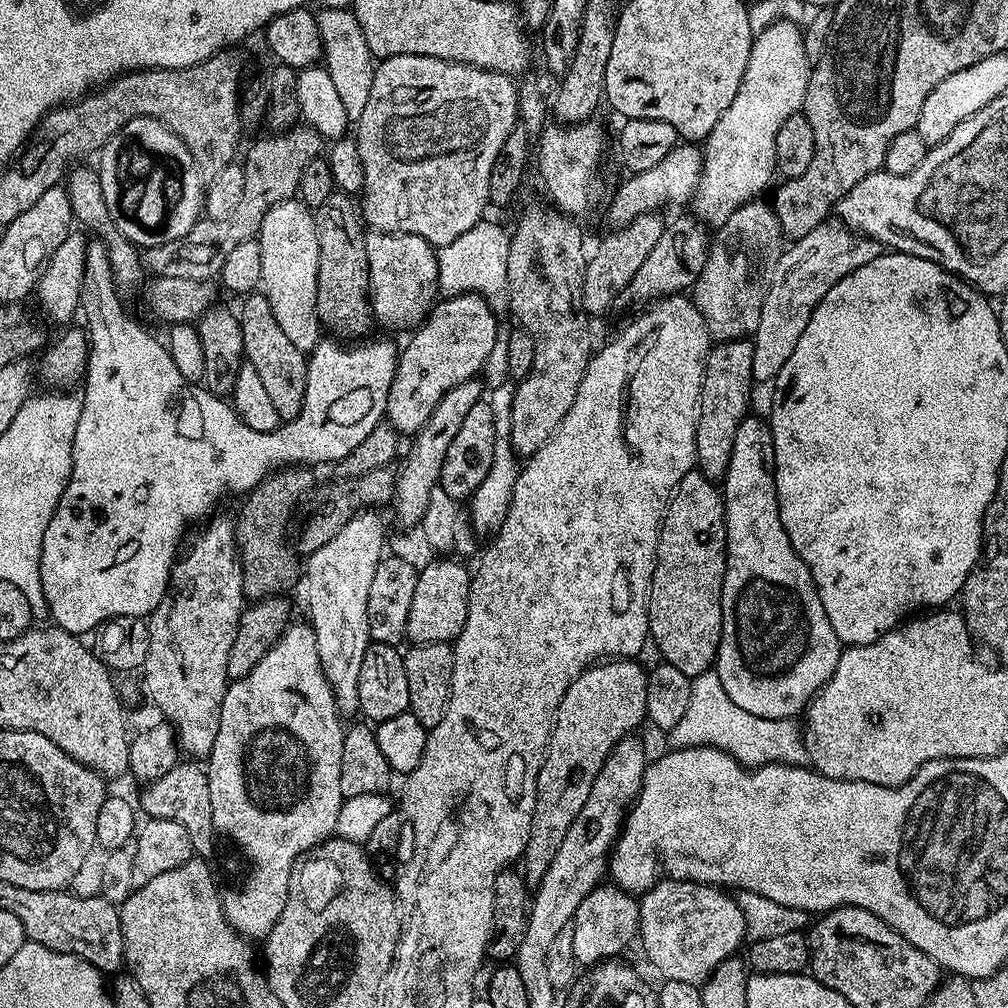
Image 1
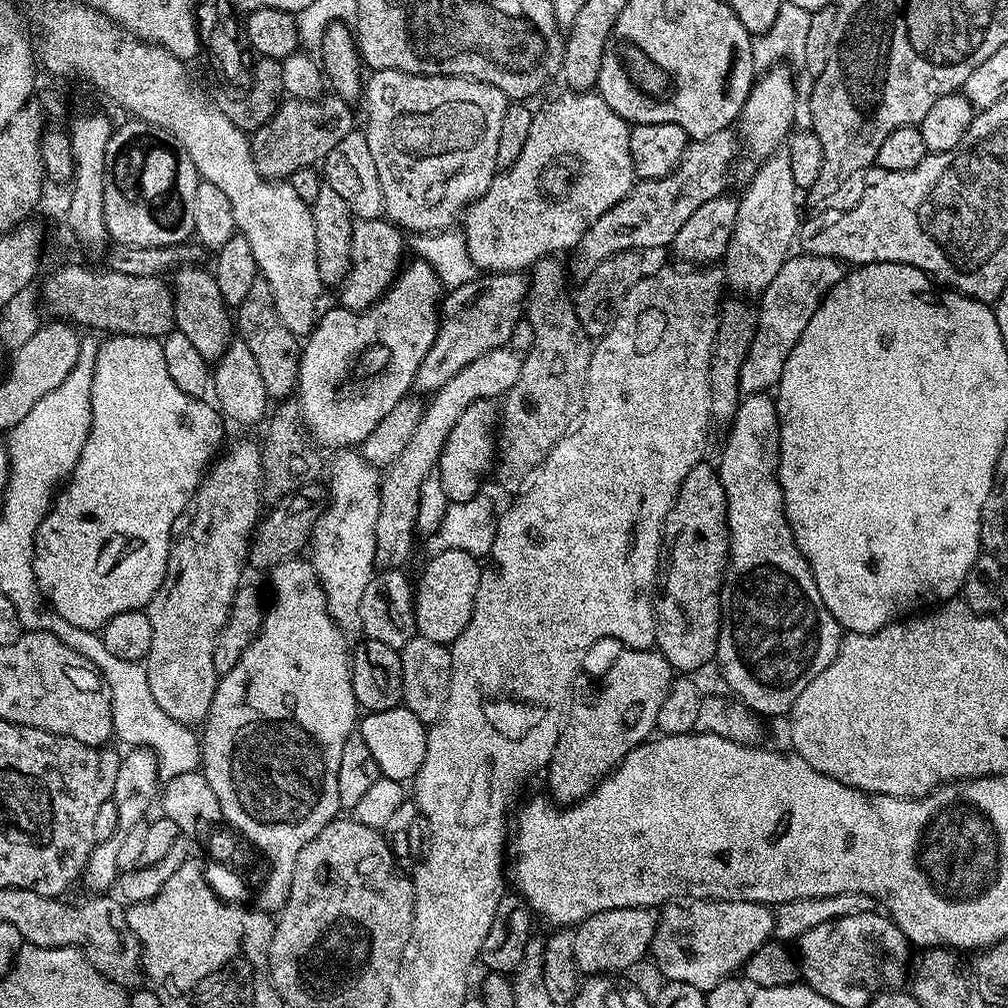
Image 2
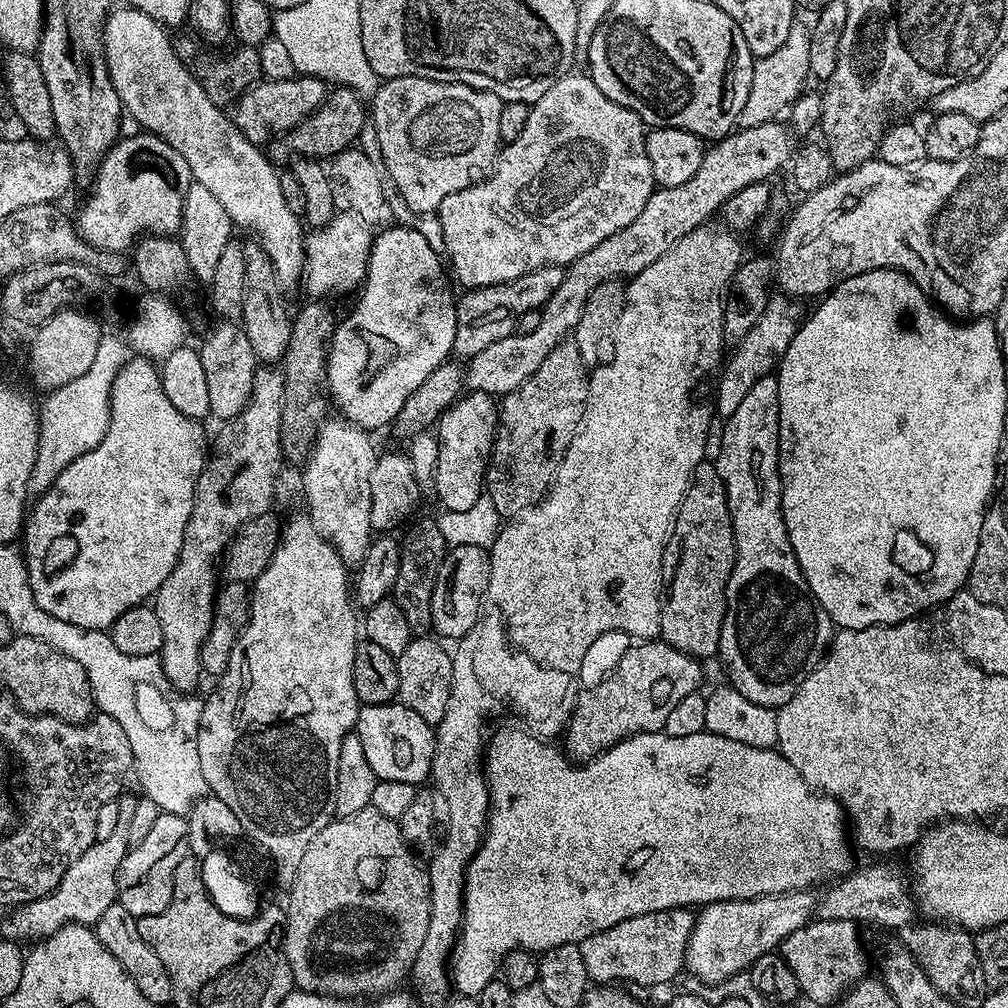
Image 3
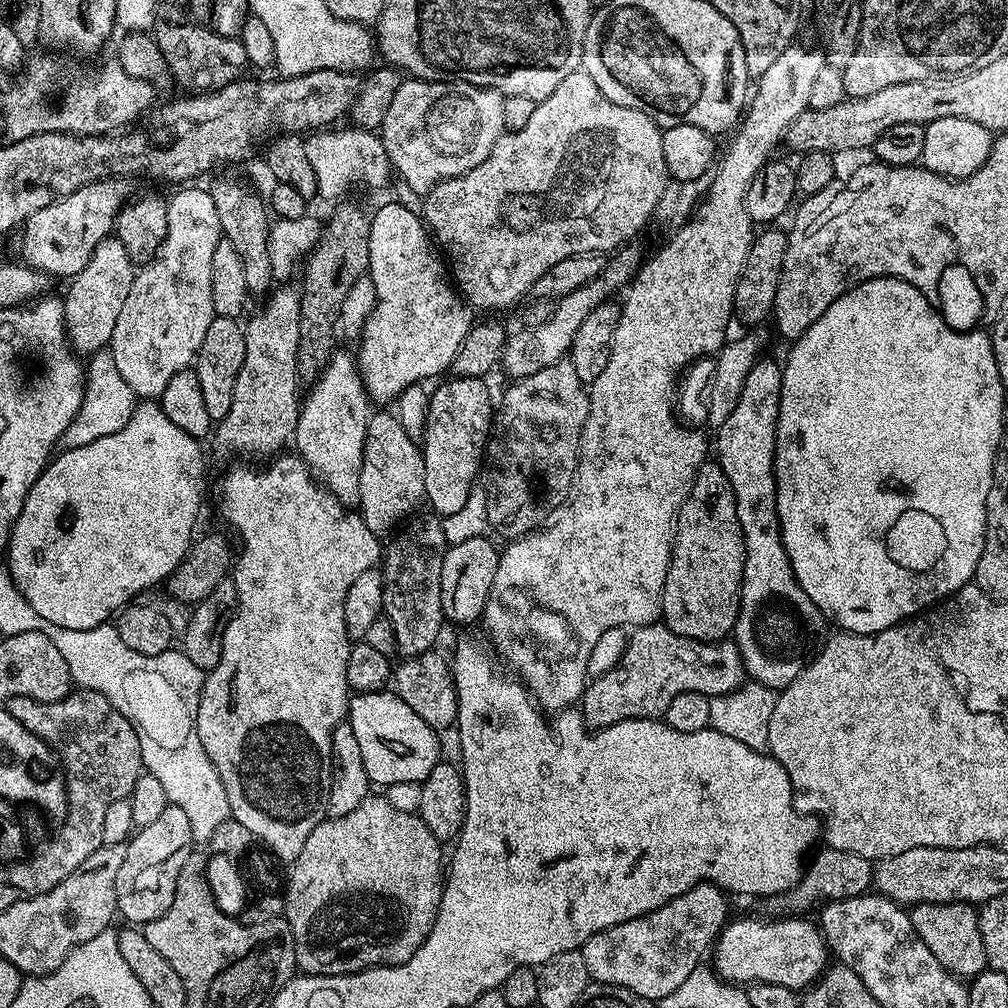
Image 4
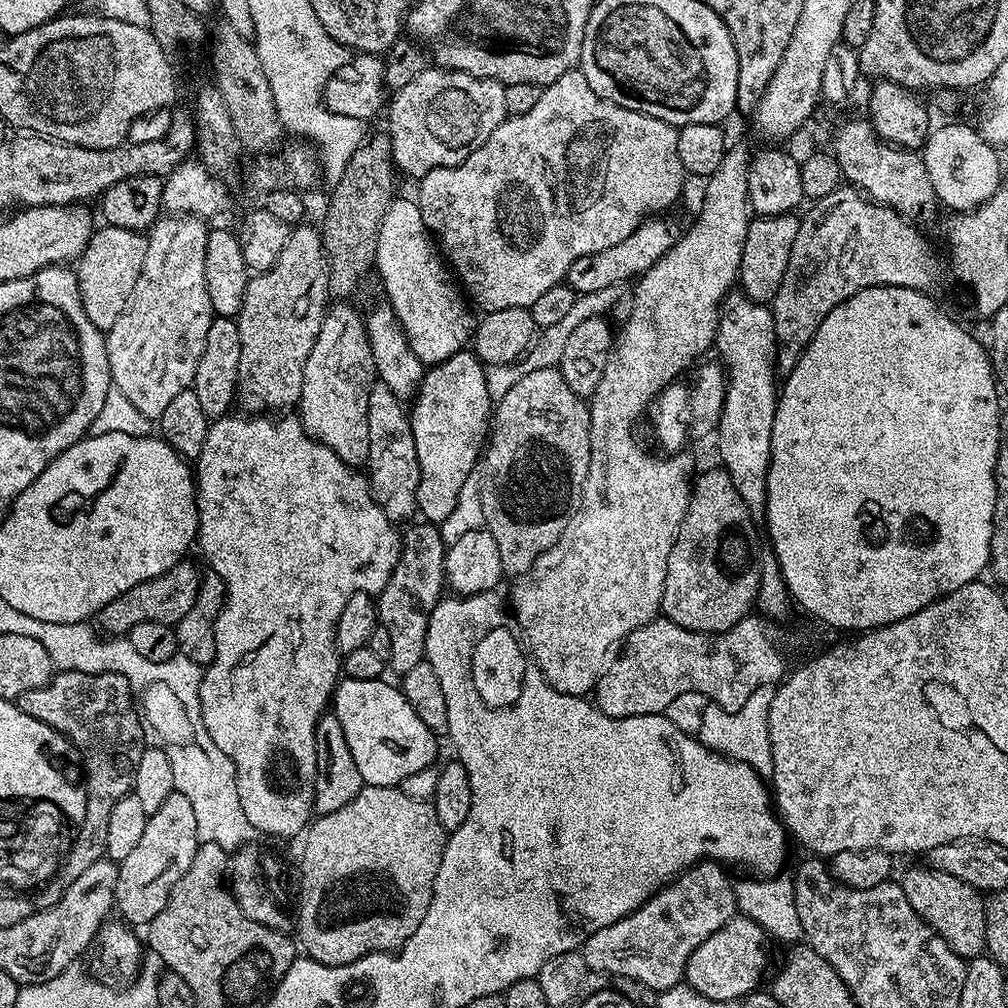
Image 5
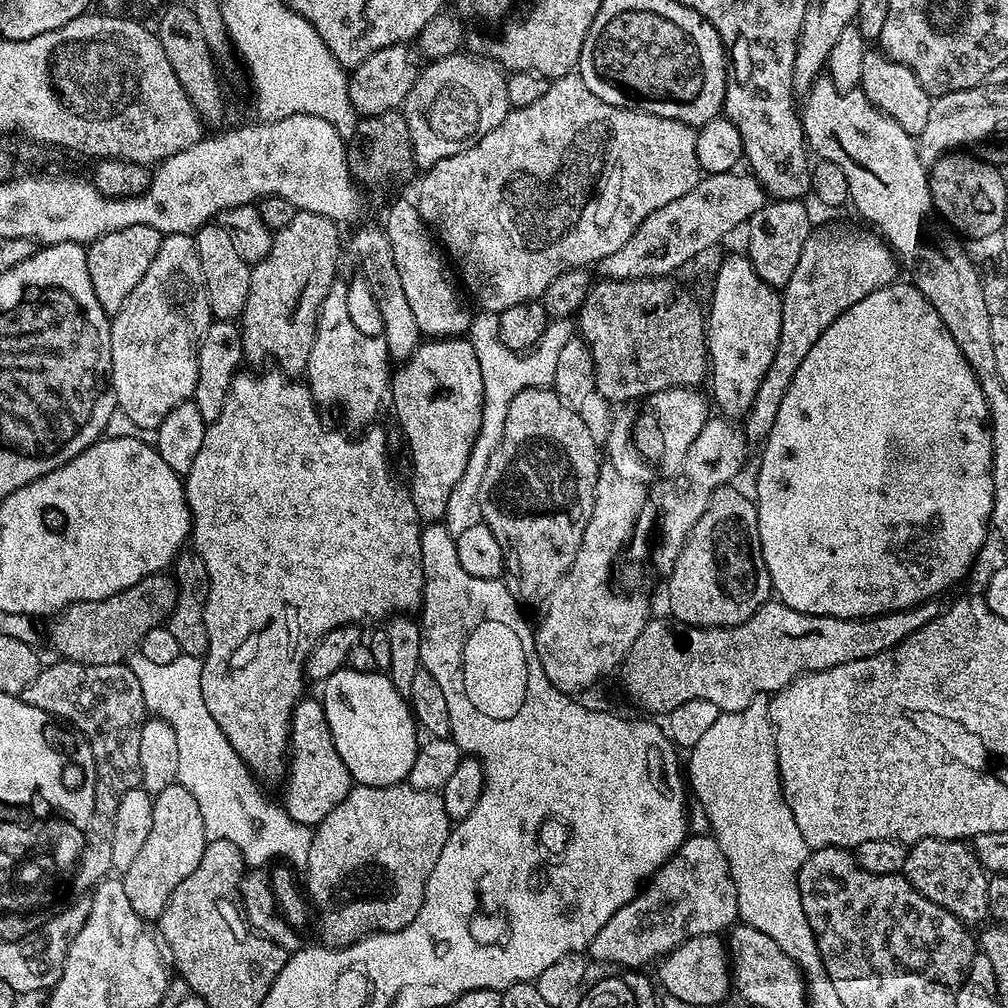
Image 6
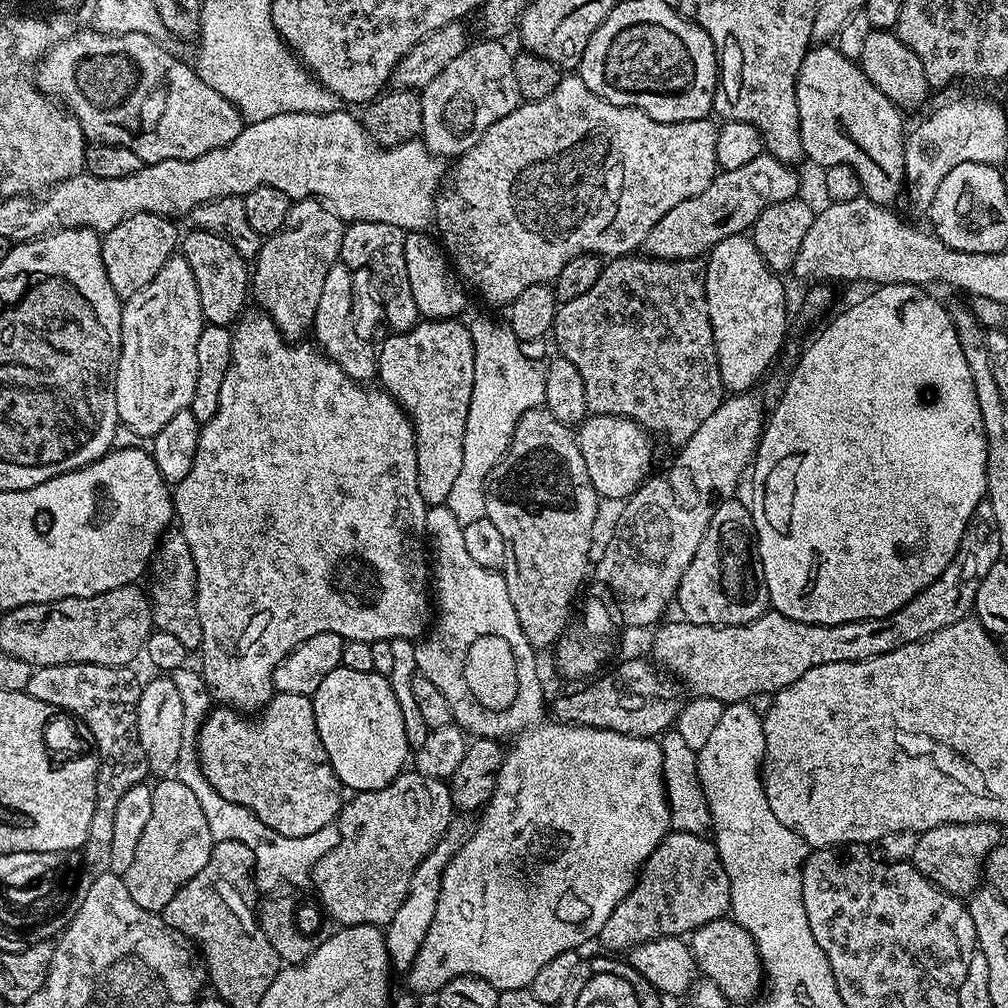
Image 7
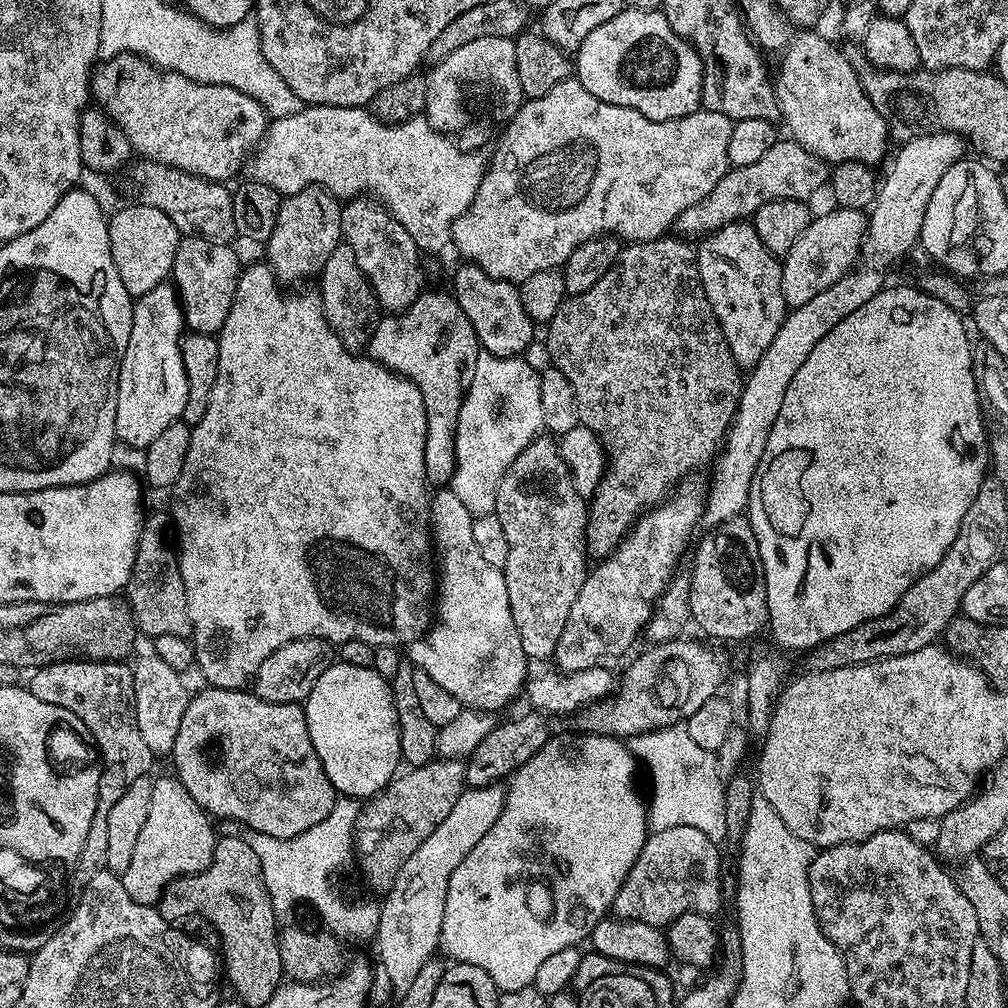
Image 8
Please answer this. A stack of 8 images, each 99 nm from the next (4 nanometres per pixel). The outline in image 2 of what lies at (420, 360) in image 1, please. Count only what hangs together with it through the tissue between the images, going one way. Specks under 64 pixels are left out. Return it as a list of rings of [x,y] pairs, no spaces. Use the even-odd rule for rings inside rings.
[[[524,272],[480,274],[449,291],[438,309],[440,329],[416,371],[415,391],[420,394],[437,392],[458,374],[458,370],[470,366],[474,358],[510,345],[510,334],[514,334],[514,326],[518,326],[525,315],[527,299],[528,282]]]

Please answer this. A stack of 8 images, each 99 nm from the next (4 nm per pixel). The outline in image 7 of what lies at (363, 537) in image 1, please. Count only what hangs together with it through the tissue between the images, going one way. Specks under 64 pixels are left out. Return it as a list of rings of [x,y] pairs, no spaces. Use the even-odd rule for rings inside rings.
[[[343,262],[330,266],[322,281],[322,295],[318,298],[318,310],[314,314],[311,331],[314,336],[316,332],[315,347],[329,356],[351,380],[372,382],[377,379],[376,352],[356,333],[356,324],[352,321],[352,276],[353,269]]]

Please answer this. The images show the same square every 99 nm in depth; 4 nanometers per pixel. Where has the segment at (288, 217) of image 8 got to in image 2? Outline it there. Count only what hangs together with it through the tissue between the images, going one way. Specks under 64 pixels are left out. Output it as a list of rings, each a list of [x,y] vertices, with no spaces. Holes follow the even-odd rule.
[[[252,440],[238,441],[224,457],[221,455],[215,461],[214,467],[200,481],[191,509],[192,525],[181,540],[179,537],[173,543],[172,551],[168,553],[162,586],[146,606],[150,627],[154,630],[146,661],[150,694],[154,694],[154,702],[158,702],[158,706],[162,706],[170,718],[189,726],[203,725],[210,710],[210,702],[214,702],[218,679],[214,670],[214,646],[218,634],[228,621],[234,594],[242,586],[240,575],[248,564],[248,546],[262,516],[260,449],[261,445],[257,441],[256,444]]]

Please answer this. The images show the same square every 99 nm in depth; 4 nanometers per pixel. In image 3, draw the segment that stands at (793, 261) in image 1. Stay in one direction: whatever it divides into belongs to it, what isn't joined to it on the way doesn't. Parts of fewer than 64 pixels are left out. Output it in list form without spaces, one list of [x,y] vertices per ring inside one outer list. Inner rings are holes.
[[[783,294],[769,295],[766,310],[762,310],[762,318],[758,318],[758,322],[754,322],[752,329],[733,347],[736,349],[733,350],[732,357],[729,360],[727,357],[719,369],[718,377],[720,376],[720,381],[716,384],[716,408],[714,404],[714,412],[717,417],[726,418],[730,414],[734,414],[734,410],[738,410],[739,404],[746,399],[750,386],[754,386],[754,382],[758,382],[763,376],[773,375],[777,371],[780,359],[786,354],[790,342],[794,342],[794,334],[798,334],[802,323],[800,308],[796,304],[799,303],[793,297]]]

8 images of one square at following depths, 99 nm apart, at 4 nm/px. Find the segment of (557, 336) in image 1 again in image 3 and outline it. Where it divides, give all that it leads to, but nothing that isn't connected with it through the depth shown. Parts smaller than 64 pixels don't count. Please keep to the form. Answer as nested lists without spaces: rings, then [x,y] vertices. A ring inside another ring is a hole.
[[[565,338],[554,346],[554,350],[550,350],[546,362],[542,362],[542,366],[538,366],[538,370],[534,370],[534,374],[530,374],[530,378],[526,378],[526,382],[518,390],[508,393],[499,401],[496,441],[486,473],[486,494],[494,502],[501,517],[517,516],[531,504],[543,500],[552,477],[556,475],[556,468],[564,461],[566,450],[584,417],[589,375],[589,369],[582,362],[582,354],[578,354],[575,339]]]

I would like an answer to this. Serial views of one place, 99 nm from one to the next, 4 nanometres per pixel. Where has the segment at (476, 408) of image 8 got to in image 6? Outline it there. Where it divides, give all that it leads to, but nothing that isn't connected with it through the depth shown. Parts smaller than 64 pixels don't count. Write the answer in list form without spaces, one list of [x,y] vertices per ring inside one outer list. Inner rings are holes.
[[[477,311],[472,317],[472,324],[466,333],[466,339],[474,346],[478,354],[478,367],[482,369],[482,424],[478,426],[478,436],[474,438],[474,446],[470,450],[470,462],[466,462],[466,470],[462,470],[462,478],[458,478],[454,490],[450,490],[450,499],[446,502],[446,514],[442,523],[452,536],[462,534],[462,530],[470,530],[470,526],[481,523],[480,519],[480,487],[482,474],[486,474],[486,462],[490,462],[490,454],[502,440],[502,430],[506,426],[506,410],[510,410],[510,402],[522,390],[527,388],[547,388],[554,378],[554,369],[558,366],[558,354],[566,342],[574,339],[574,324],[571,319],[552,320],[536,347],[521,354],[512,352],[500,340],[500,317],[495,312]]]

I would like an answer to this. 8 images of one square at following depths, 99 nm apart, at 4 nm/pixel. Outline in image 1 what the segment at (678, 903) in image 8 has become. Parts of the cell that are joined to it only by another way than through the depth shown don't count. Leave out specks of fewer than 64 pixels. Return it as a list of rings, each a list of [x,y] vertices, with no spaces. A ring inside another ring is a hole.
[[[609,884],[599,885],[582,898],[572,916],[572,950],[577,965],[595,966],[601,962],[620,958],[640,934],[640,902],[633,895]]]

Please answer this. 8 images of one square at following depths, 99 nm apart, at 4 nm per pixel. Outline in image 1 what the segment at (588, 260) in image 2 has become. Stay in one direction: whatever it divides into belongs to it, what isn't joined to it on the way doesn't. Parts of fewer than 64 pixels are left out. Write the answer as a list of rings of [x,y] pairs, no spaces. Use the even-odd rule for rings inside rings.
[[[677,142],[674,150],[670,150],[670,154],[666,154],[666,158],[658,162],[658,166],[629,175],[629,180],[624,180],[617,186],[616,193],[608,204],[609,222],[612,226],[623,226],[647,212],[659,213],[660,208],[687,205],[696,191],[703,165],[704,153],[695,143]]]

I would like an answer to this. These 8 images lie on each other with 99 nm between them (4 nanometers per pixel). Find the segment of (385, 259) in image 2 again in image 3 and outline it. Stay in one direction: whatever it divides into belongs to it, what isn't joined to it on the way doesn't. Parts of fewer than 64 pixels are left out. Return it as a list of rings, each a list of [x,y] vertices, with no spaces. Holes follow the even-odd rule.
[[[349,212],[333,215],[329,224],[313,227],[304,237],[304,274],[302,289],[312,302],[324,302],[328,296],[355,293],[368,275],[368,259],[372,254],[373,229]]]

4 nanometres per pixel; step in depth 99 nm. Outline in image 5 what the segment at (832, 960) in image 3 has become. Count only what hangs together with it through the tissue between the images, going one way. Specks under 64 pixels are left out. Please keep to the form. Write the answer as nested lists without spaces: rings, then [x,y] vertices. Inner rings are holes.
[[[734,915],[722,930],[710,934],[710,938],[690,954],[684,980],[688,987],[711,1000],[743,1001],[761,987],[760,979],[768,968],[768,944],[770,937],[758,922],[748,916]]]

